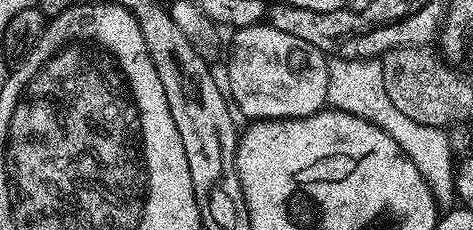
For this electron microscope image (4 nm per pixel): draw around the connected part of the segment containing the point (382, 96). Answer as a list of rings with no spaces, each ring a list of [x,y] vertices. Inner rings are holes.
[[[380,57],[375,58],[329,58],[327,72],[328,105],[335,110],[343,110],[353,116],[359,116],[387,132],[395,144],[409,159],[415,168],[419,168],[419,176],[427,184],[430,193],[438,207],[449,208],[455,202],[455,162],[449,148],[449,138],[440,126],[418,124],[399,112],[391,96],[387,96],[387,88],[383,88],[383,68]]]

